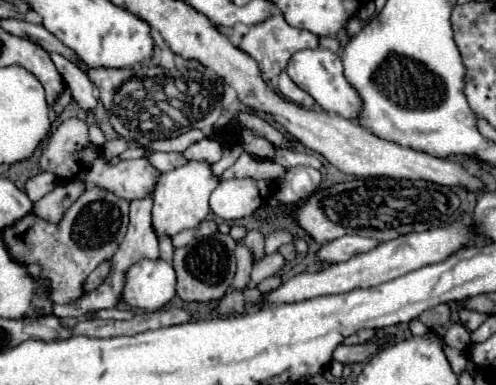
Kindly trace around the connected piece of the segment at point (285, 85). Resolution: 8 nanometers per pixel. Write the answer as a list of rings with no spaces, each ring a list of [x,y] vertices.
[[[286,72],[280,74],[278,92],[280,92],[286,100],[296,102],[296,104],[300,104],[300,106],[304,106],[304,108],[314,108],[314,106],[316,106],[316,100],[314,100],[308,92],[304,92],[302,88],[298,88],[298,86],[290,80],[290,76],[288,76]]]

